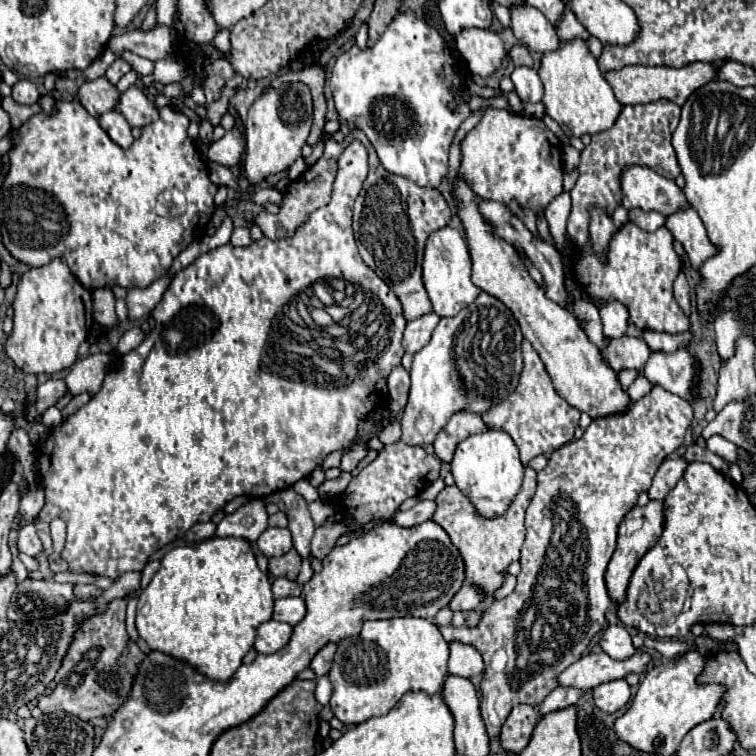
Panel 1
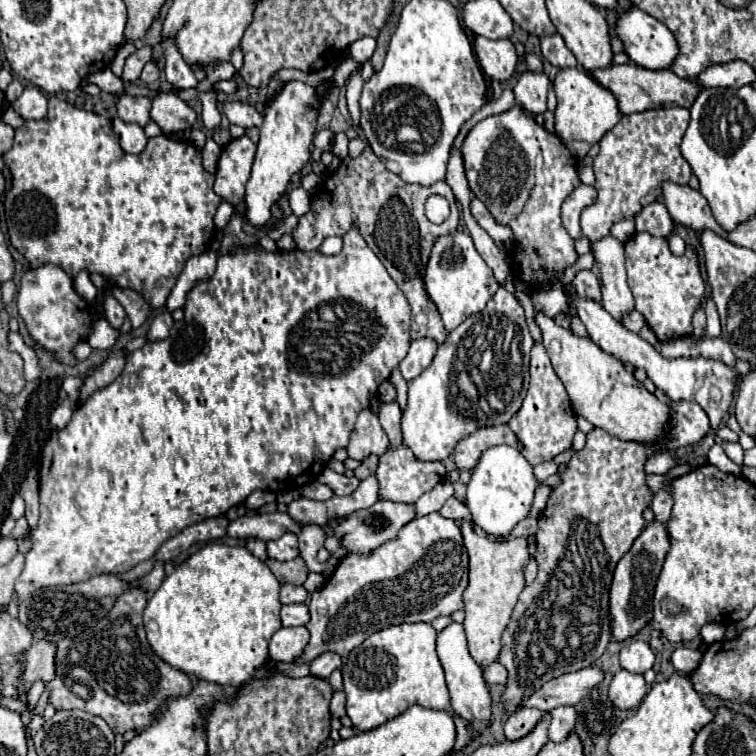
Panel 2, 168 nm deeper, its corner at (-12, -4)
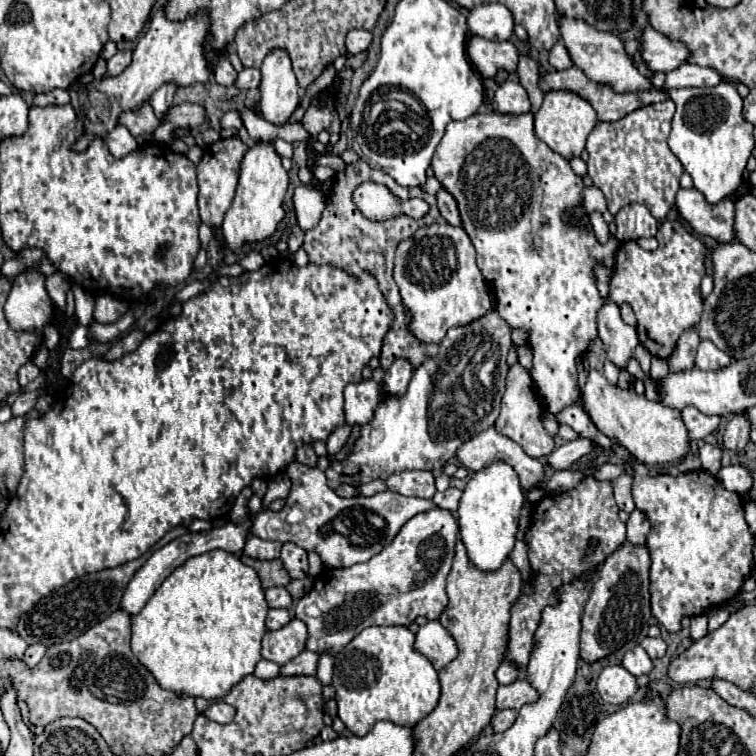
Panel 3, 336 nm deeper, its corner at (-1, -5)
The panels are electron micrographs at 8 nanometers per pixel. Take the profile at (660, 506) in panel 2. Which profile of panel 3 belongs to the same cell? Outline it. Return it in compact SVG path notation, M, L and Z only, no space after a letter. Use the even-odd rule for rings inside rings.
M633 510L631 518L627 520L627 540L633 544L643 544L649 530L651 530L651 524L647 514L641 510Z

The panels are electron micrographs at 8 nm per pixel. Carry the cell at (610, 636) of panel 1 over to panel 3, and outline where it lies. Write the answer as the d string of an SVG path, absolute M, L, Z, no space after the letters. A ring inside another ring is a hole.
M635 646L629 652L625 652L621 666L625 670L629 670L633 676L641 676L641 674L649 674L651 672L653 662L651 662L651 658L647 656L647 652L641 646Z

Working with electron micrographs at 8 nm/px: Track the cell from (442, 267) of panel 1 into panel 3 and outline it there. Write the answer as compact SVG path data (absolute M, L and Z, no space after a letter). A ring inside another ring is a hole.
M445 222L423 226L413 238L397 246L393 276L403 304L413 316L411 332L421 342L439 344L451 326L465 326L493 306L487 284L475 264L475 250L467 232Z

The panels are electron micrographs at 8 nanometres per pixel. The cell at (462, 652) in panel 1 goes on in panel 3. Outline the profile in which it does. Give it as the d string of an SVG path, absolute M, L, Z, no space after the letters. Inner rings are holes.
M503 662L499 668L497 668L497 682L499 684L511 684L519 678L519 672L515 670L515 666L511 666L509 662Z

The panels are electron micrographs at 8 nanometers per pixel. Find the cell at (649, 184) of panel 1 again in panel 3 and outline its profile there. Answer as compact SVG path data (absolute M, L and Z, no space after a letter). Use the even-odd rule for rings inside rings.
M679 190L675 196L675 206L679 216L693 228L693 232L701 236L709 236L717 242L737 242L735 236L735 206L731 198L719 202L717 206L709 206L701 192L697 190Z

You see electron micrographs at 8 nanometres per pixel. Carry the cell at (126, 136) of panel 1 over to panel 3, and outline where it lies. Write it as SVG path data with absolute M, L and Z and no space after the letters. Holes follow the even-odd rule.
M117 124L109 134L105 134L103 140L105 140L105 144L109 146L109 152L111 152L115 158L123 158L123 156L127 156L129 152L133 152L133 150L137 148L137 140L135 140L135 138L131 136L131 132L129 132L125 126L121 126L121 124Z

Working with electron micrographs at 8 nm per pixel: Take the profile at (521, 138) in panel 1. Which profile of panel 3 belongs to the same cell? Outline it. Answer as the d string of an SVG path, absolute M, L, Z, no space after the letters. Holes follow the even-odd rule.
M487 112L473 114L461 122L451 122L435 150L431 166L435 168L435 176L445 190L457 198L463 228L477 250L477 266L495 288L497 312L509 322L511 328L529 330L529 346L533 348L531 378L537 392L543 396L547 412L557 414L565 406L577 402L579 392L575 360L597 336L595 318L601 306L601 296L593 282L593 266L597 262L605 262L609 268L613 268L613 254L619 246L619 240L609 238L609 242L601 246L591 226L589 230L581 230L581 222L577 226L565 226L565 222L561 222L561 210L581 202L581 190L585 184L561 154L553 152L535 136L533 114L515 116ZM531 206L539 206L541 222L537 230L531 230L529 226Z

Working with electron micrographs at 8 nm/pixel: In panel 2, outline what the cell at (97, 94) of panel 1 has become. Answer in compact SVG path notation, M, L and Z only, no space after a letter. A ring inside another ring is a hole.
M124 95L116 103L116 113L126 123L136 123L140 127L146 127L146 123L150 121L150 117L148 117L150 107L152 107L152 99L148 99L148 97Z

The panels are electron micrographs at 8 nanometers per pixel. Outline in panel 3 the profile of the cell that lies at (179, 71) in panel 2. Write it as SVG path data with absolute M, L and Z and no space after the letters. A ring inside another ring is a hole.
M167 82L163 86L159 86L153 96L151 96L151 106L155 110L155 114L161 118L165 114L165 110L171 106L173 102L173 96L175 96L175 90L177 90L177 84L173 82Z

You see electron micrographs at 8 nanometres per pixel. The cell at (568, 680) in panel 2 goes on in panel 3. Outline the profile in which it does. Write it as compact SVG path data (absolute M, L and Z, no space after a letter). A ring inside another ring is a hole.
M523 676L509 686L499 686L497 690L497 710L505 710L505 708L519 710L525 704L533 704L537 700L539 700L539 692Z

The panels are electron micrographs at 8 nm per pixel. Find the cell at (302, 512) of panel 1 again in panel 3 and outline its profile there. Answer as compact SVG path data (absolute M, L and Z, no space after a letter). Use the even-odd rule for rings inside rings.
M287 542L283 544L281 550L281 560L285 564L285 570L289 572L291 578L303 578L309 572L309 562L307 562L307 550L301 546Z

